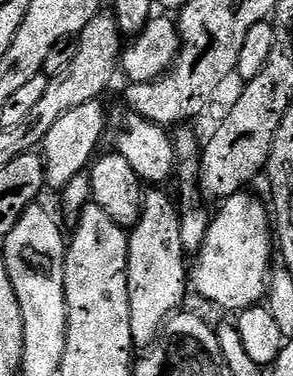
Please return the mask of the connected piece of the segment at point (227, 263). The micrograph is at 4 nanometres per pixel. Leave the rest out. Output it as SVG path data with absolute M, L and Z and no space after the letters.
M241 191L235 196L228 196L218 205L214 213L209 230L205 234L205 242L189 268L189 284L199 296L204 296L211 304L224 308L227 312L238 314L247 308L253 308L264 303L269 291L269 269L273 260L273 224L269 219L269 208L255 196L247 196L246 191Z

